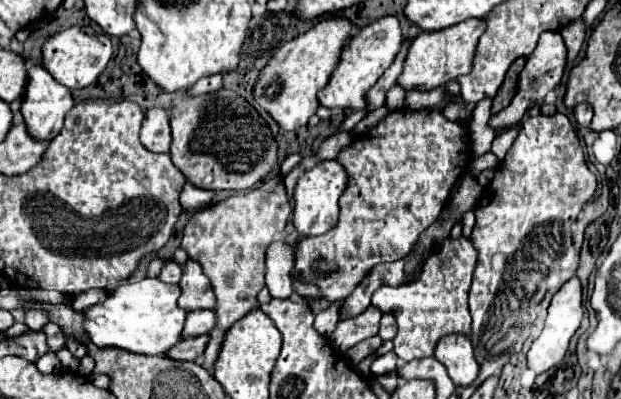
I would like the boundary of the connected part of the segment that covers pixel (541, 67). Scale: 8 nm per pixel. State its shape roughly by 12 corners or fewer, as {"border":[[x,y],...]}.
{"border":[[559,31],[541,33],[519,91],[489,125],[511,127],[541,105],[563,77],[567,47]]}

